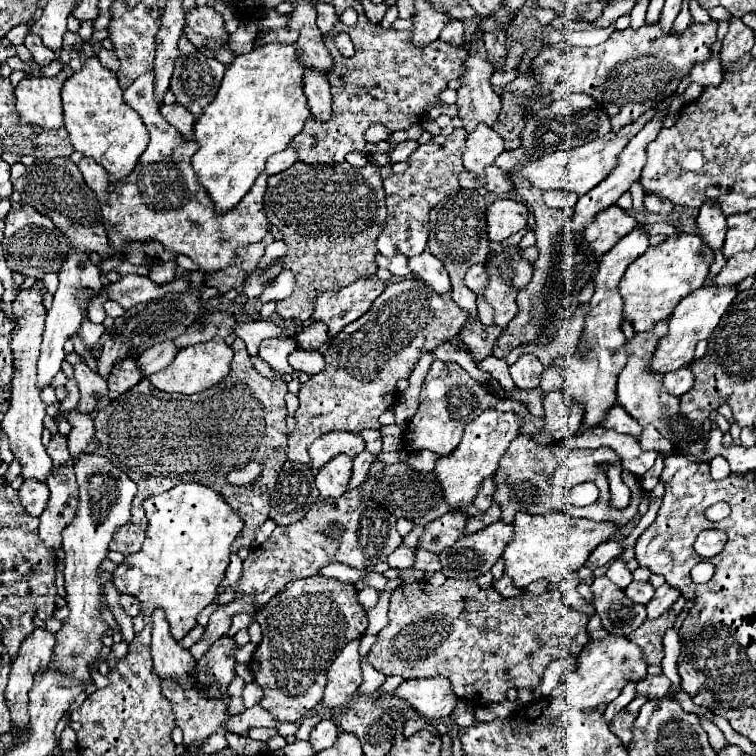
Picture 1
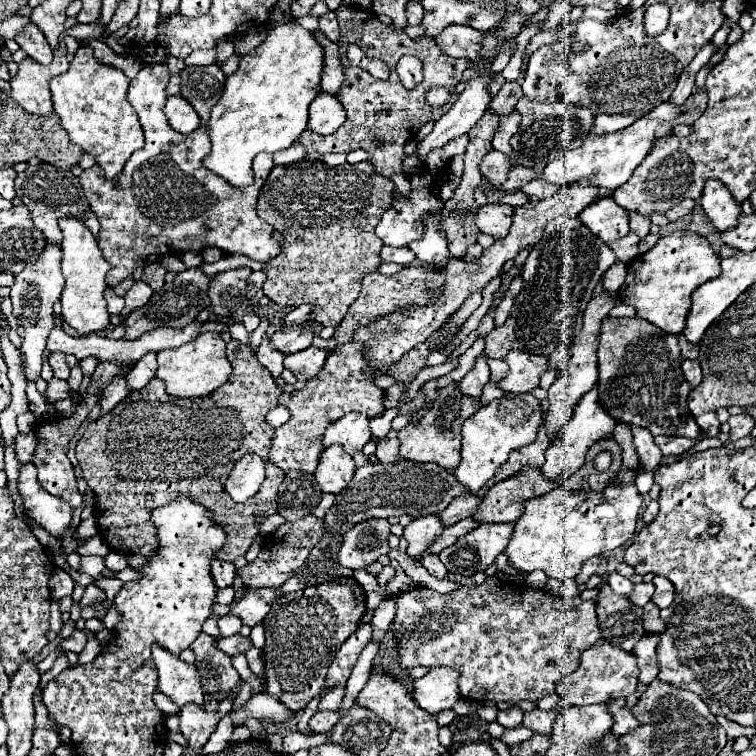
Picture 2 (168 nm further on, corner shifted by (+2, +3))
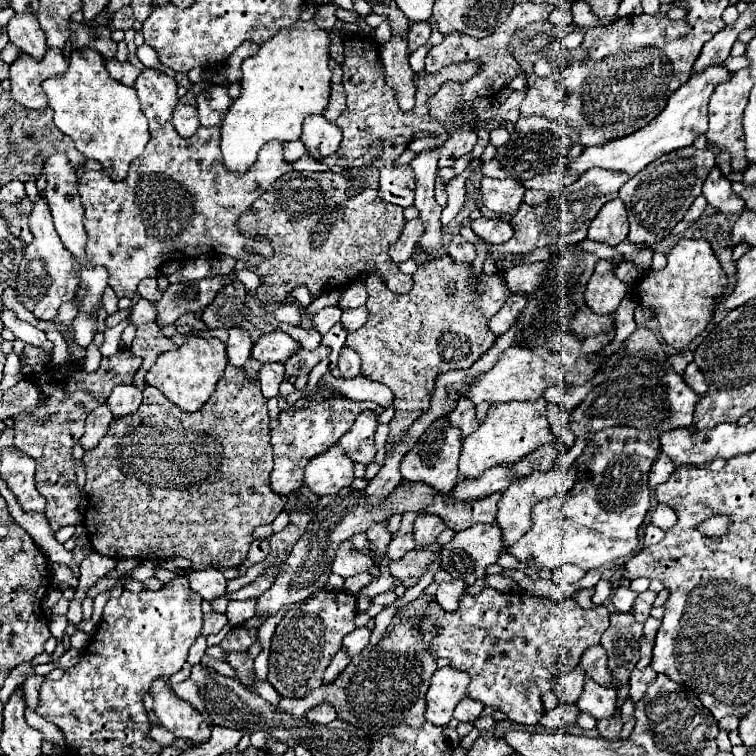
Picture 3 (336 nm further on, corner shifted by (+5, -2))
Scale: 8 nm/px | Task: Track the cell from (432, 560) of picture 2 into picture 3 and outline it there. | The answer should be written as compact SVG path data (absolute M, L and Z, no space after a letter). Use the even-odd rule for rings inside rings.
M439 568L433 576L433 580L439 584L439 590L435 594L435 600L447 610L453 612L459 606L459 596L465 594L467 584L463 584L463 580L455 580L451 578L443 568Z

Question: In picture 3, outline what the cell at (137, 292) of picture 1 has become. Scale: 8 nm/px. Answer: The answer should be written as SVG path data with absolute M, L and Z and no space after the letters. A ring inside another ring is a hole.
M141 298L139 302L135 302L135 304L131 306L127 322L133 324L135 328L139 328L139 326L143 326L143 324L147 324L147 322L153 322L153 320L155 320L155 306L153 306L149 300Z

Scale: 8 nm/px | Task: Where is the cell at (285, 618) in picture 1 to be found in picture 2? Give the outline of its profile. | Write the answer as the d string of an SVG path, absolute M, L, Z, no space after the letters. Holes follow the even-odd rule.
M348 577L282 595L264 619L266 691L280 697L280 701L292 711L306 707L320 693L338 647L352 635L366 613L364 601L366 595L362 587L356 579Z

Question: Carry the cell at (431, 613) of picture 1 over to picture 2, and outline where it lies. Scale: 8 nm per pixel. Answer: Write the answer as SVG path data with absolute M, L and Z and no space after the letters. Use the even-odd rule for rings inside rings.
M488 577L482 585L464 585L444 595L426 587L414 587L412 591L398 595L396 603L394 633L400 667L454 667L460 671L460 693L470 701L504 701L516 705L518 701L528 699L538 703L544 695L556 691L562 677L578 669L582 651L602 637L594 599L584 601L576 597L566 601L542 589L532 589L514 581L500 581L498 577Z

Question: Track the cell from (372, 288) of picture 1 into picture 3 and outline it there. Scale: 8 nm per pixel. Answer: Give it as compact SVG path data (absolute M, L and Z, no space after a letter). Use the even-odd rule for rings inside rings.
M443 254L439 260L427 260L423 262L417 272L413 274L413 288L407 294L395 294L391 292L379 276L367 276L365 278L367 288L367 322L355 332L349 332L345 344L359 352L361 356L361 376L381 382L393 392L393 408L395 416L389 422L391 434L389 442L395 440L395 436L401 436L427 408L429 398L433 392L433 382L441 372L457 370L457 368L469 368L491 344L495 342L495 334L491 336L489 320L499 312L499 308L509 298L511 290L503 282L501 276L479 276L479 282L473 280L473 268L465 262L455 262L449 254Z

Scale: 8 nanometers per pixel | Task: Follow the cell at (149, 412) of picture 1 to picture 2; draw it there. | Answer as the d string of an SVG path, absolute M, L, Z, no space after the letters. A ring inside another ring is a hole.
M232 339L226 355L232 365L232 375L212 395L176 399L154 377L144 389L128 393L108 415L90 423L78 441L76 457L88 487L94 491L100 537L112 551L124 555L154 555L158 551L158 537L150 515L154 507L172 503L178 495L186 495L206 507L210 519L224 527L226 543L214 557L230 563L244 555L258 535L256 517L276 513L278 485L286 475L268 463L274 429L264 417L278 405L282 389L274 383L270 371L258 363L248 345ZM246 453L262 457L266 479L254 497L244 503L234 503L226 495L224 483L236 461Z

